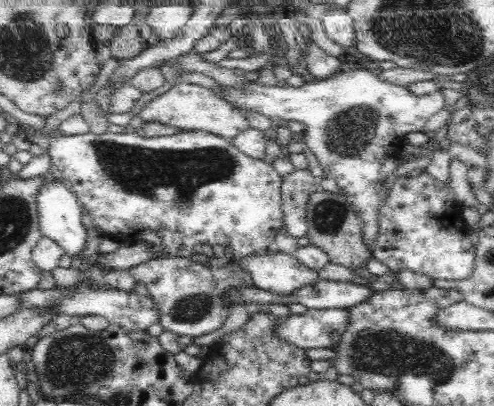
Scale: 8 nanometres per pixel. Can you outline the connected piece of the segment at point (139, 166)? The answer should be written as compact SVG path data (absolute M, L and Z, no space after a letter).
M185 130L172 136L140 136L137 133L111 133L105 132L101 135L88 131L86 134L66 136L60 133L50 136L48 150L52 156L52 165L62 172L68 180L69 188L77 197L80 207L84 207L94 225L104 233L106 237L116 238L120 244L128 244L136 241L144 241L152 245L154 258L178 256L188 258L194 252L194 244L208 243L210 246L221 244L224 247L233 248L233 257L244 258L250 254L261 252L266 249L275 248L275 239L278 236L280 227L283 226L283 213L281 209L281 177L274 171L272 165L264 160L254 160L239 152L234 144L228 139L216 136L210 132L200 130Z

